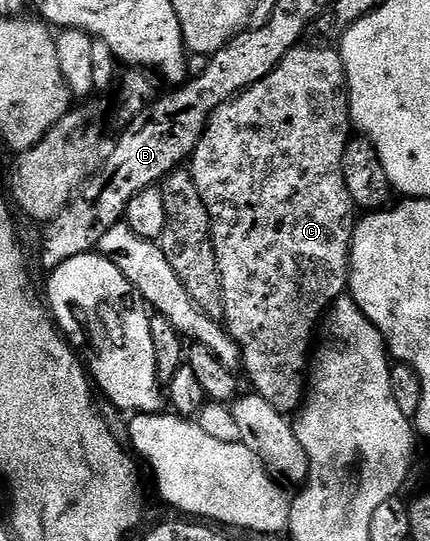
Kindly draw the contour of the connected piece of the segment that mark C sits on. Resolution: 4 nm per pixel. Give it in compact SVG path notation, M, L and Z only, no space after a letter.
M297 45L293 51L286 57L282 57L282 61L278 66L265 77L262 81L255 83L253 87L243 91L241 95L233 97L229 103L224 103L217 111L213 112L208 127L204 131L204 136L198 141L196 151L192 154L190 160L190 180L196 186L197 196L203 201L208 210L209 217L212 218L212 243L216 246L216 259L220 269L220 283L224 289L224 305L222 308L223 314L228 314L226 320L227 332L232 336L233 341L240 346L242 367L243 370L248 370L248 379L252 382L251 390L255 394L261 395L270 405L274 405L274 409L278 409L283 415L291 416L293 413L299 412L306 394L306 376L310 371L310 352L313 350L314 342L312 343L312 334L317 334L318 328L321 326L322 320L327 316L331 306L345 294L350 287L350 268L352 265L352 238L356 232L356 224L358 222L358 208L354 200L352 200L352 190L348 188L348 178L344 175L344 156L348 153L348 140L354 131L352 115L348 112L348 75L344 71L344 62L340 56L339 50L332 45L324 45L328 47L304 47L305 45Z

